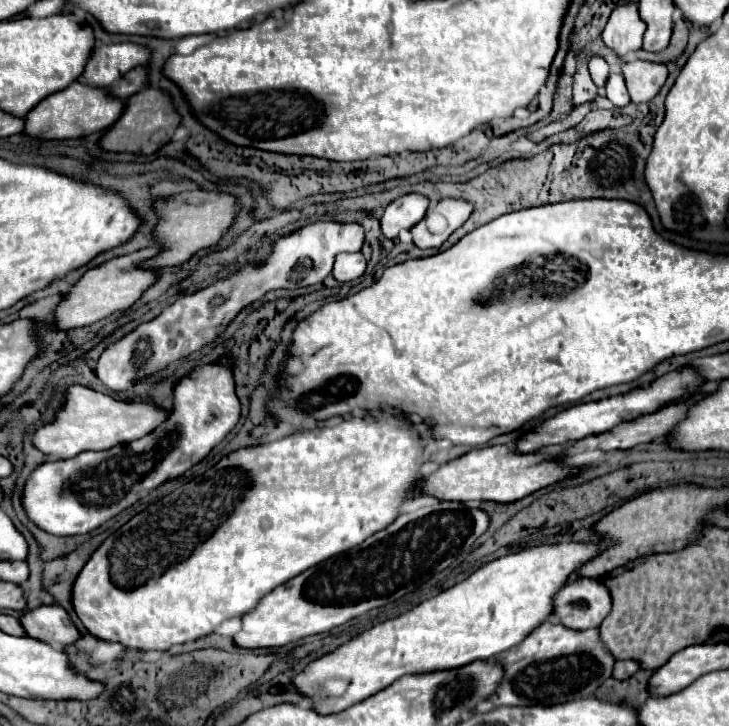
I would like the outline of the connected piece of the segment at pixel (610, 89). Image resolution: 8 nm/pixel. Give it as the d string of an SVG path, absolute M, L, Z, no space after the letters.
M611 74L605 86L605 96L615 104L615 106L627 106L631 102L627 94L627 86L623 80L623 74Z

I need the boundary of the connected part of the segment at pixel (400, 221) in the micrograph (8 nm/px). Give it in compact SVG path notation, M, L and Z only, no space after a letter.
M405 194L391 202L381 216L381 232L385 238L397 238L401 230L415 226L427 212L429 200L421 194Z

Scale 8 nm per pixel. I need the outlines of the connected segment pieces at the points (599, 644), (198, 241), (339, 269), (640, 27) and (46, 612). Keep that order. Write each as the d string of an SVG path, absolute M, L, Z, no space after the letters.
M543 622L525 642L505 650L497 656L497 662L505 662L505 682L497 690L497 698L491 698L497 706L551 706L577 698L591 696L607 678L613 676L615 656L605 648L599 628L571 630L559 622Z
M209 190L181 192L167 200L157 200L155 206L161 216L155 228L155 238L163 248L163 252L157 258L145 262L145 266L153 266L153 268L179 266L179 264L185 264L199 250L215 248L219 240L227 234L229 226L235 222L237 212L241 210L237 196L225 194L225 192L209 192Z
M361 252L353 254L339 254L333 266L333 278L337 282L351 282L357 280L365 272L365 258Z
M623 4L613 10L601 38L623 60L641 50L645 34L645 22L637 14L635 4Z
M57 604L39 606L31 612L25 612L21 624L25 626L27 636L51 646L69 646L81 638L81 632L73 624L69 612Z

